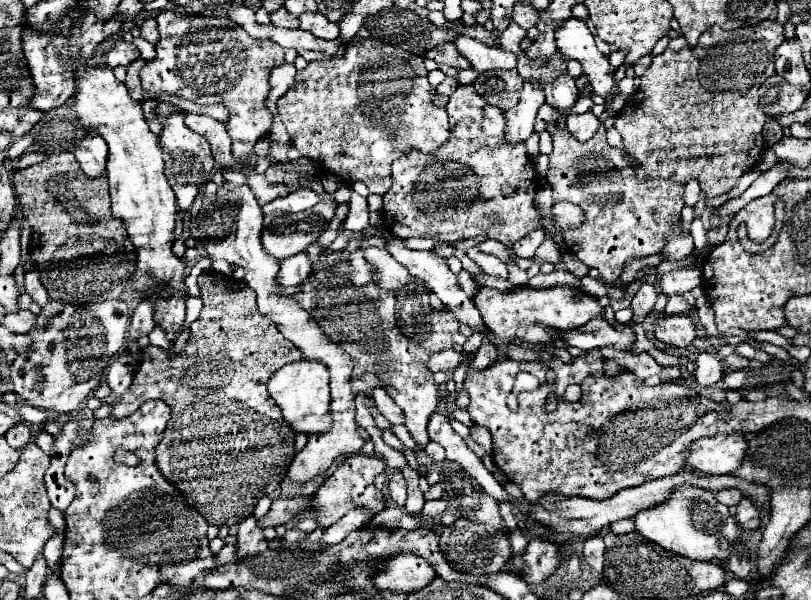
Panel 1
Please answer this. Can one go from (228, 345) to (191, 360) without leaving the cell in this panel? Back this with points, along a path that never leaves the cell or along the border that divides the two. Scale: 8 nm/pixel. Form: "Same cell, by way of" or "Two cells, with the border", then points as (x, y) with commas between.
Same cell, by way of (218, 357)

